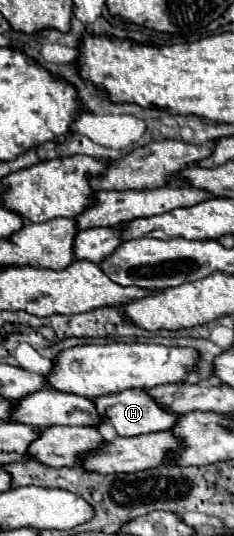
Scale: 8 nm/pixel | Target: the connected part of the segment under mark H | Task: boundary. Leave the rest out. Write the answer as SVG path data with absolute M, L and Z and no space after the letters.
M142 389L116 393L116 397L98 397L96 401L100 401L100 409L108 409L108 413L112 413L112 421L108 421L108 425L114 425L122 437L168 431L182 417L180 413L160 407L154 397Z

